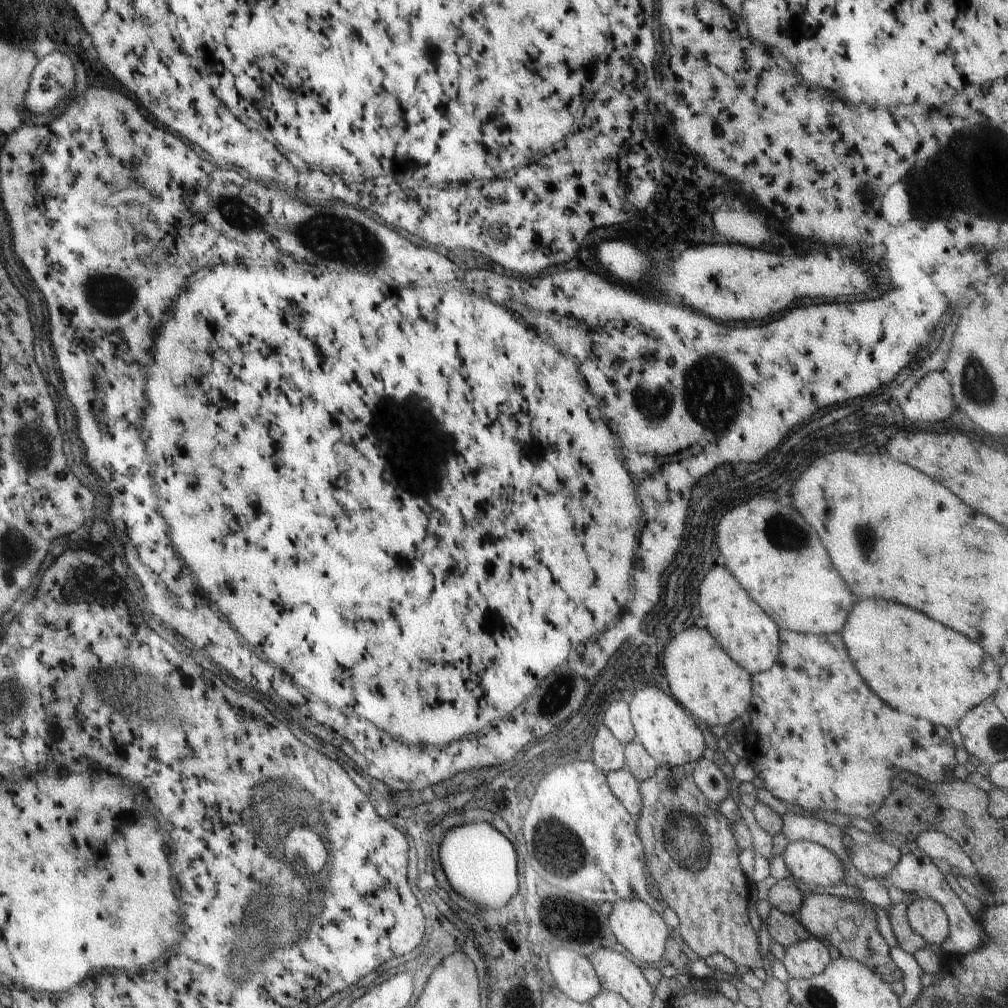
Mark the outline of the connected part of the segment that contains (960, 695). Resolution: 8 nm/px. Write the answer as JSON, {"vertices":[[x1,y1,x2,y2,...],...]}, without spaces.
{"vertices":[[859,600,849,610,838,633,849,660,875,696,879,696,887,706,912,717,925,718,935,726,955,727,970,708,991,697,1001,685,1000,666,973,640,897,602]]}

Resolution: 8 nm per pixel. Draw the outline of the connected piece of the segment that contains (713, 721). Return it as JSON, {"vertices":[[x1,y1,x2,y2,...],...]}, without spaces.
{"vertices":[[691,626,673,635,673,638,663,647,661,664,672,698,684,709,689,710,695,718,703,720,706,726,723,726,745,714,751,698,751,675,742,666,733,662,705,630,697,630,695,626]]}

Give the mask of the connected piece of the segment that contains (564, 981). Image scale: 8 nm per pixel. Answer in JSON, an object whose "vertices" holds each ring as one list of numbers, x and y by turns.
{"vertices":[[555,948,547,956,547,968,559,992,578,1003,589,1003,602,989,591,963,571,950]]}

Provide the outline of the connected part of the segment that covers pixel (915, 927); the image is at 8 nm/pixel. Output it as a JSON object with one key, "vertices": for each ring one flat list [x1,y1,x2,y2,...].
{"vertices":[[924,895,909,902,906,921,910,929,929,945,939,945,948,933,948,918,941,905]]}

